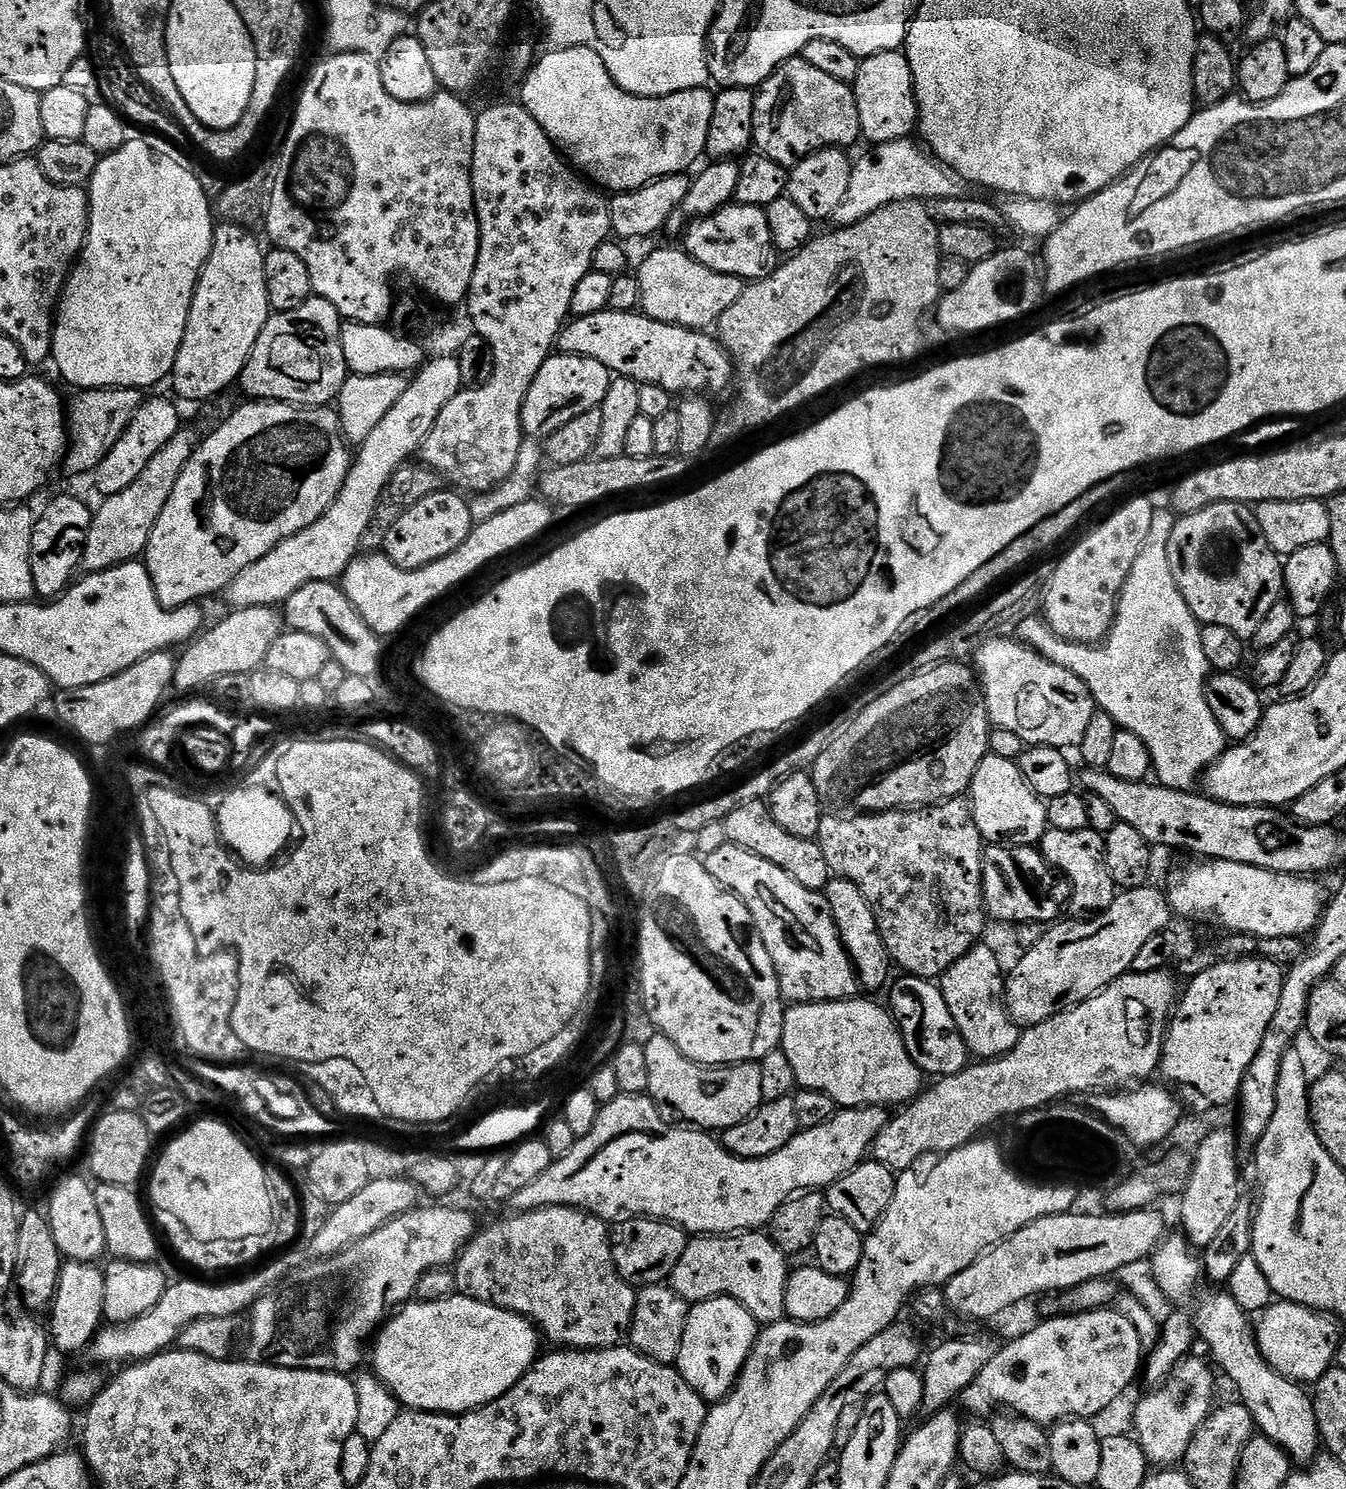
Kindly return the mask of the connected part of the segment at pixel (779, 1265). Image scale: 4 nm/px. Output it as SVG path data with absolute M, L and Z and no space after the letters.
M760 1230L731 1236L700 1234L689 1239L682 1258L678 1258L678 1266L674 1266L670 1277L670 1287L681 1298L692 1304L700 1304L703 1300L712 1300L716 1296L728 1296L732 1300L737 1300L742 1306L746 1306L746 1310L750 1310L757 1325L777 1324L779 1320L785 1319L784 1311L786 1310L786 1282L790 1264L784 1260L787 1260L785 1253L781 1252L780 1247Z

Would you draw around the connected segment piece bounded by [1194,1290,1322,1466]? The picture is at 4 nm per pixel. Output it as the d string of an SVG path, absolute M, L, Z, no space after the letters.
M1216 1290L1213 1296L1208 1296L1201 1302L1198 1312L1194 1314L1194 1327L1199 1339L1204 1340L1206 1347L1212 1351L1211 1359L1218 1365L1219 1371L1229 1376L1236 1383L1240 1391L1239 1403L1246 1406L1252 1415L1252 1423L1258 1429L1259 1435L1265 1436L1270 1442L1274 1442L1282 1449L1296 1466L1307 1466L1321 1453L1322 1441L1318 1430L1318 1418L1314 1414L1312 1396L1307 1387L1301 1386L1297 1381L1291 1380L1278 1368L1271 1368L1268 1361L1260 1355L1260 1348L1256 1344L1256 1329L1249 1313L1234 1302L1234 1298L1227 1291Z

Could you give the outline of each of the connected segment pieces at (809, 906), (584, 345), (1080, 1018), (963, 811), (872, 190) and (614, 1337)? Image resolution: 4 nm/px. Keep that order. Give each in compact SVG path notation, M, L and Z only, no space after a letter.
M723 844L714 854L703 857L706 870L740 899L750 910L755 935L762 938L774 962L780 995L792 1004L821 1004L827 1000L851 1000L861 991L852 960L840 940L823 892L808 890L790 878L782 866L774 866L750 850Z
M605 310L589 316L569 319L560 329L558 348L563 355L594 358L616 376L625 376L640 384L662 386L679 394L713 394L729 391L734 380L731 356L715 335L704 330L683 328L658 322L635 312Z
M1168 970L1129 971L1127 976L1120 976L1110 982L1110 986L1106 986L1089 1000L1084 1000L1073 1008L1066 1008L1046 1022L1035 1024L1033 1028L1023 1029L1014 1050L1010 1050L1005 1056L996 1060L972 1062L958 1074L939 1077L932 1089L929 1087L921 1091L915 1100L897 1111L900 1112L897 1116L893 1115L889 1119L888 1125L876 1135L876 1141L872 1143L871 1159L885 1164L899 1174L913 1167L931 1152L943 1154L961 1148L973 1138L979 1137L983 1128L998 1123L1003 1116L1016 1118L1021 1112L1035 1112L1043 1109L1043 1104L1051 1105L1056 1102L1051 1100L1068 1096L1071 1092L1092 1094L1097 1090L1120 1090L1133 1082L1147 1081L1151 1077L1148 1075L1159 1069L1160 1057L1164 1051L1164 1037L1168 1035L1170 1017L1178 1000L1177 977L1172 977L1170 973Z
M953 798L933 804L927 810L889 810L871 814L852 814L849 820L839 820L836 814L826 814L820 823L818 843L822 854L826 854L826 862L830 866L832 876L854 882L858 890L872 903L874 918L878 922L878 930L882 934L882 942L886 946L892 963L901 973L909 976L920 976L923 980L935 981L944 975L944 971L956 962L962 954L975 948L984 932L986 909L984 906L984 850L986 841L981 838L978 826L972 817L972 805L967 799Z
M915 139L895 140L885 144L877 144L869 147L868 153L859 161L852 165L850 174L850 186L846 190L846 198L842 198L842 206L834 210L831 223L833 225L849 228L851 224L857 224L862 218L874 214L874 210L882 210L882 206L890 206L894 202L904 202L906 200L919 200L927 202L938 198L962 198L969 195L970 185L967 180L963 180L950 168L945 168L931 152L925 150L919 143L915 144Z
M536 1208L533 1212L516 1212L505 1220L496 1220L489 1228L481 1227L476 1235L469 1240L464 1251L454 1261L456 1274L456 1291L459 1295L469 1296L478 1302L486 1302L490 1306L498 1306L502 1310L510 1310L519 1316L525 1316L536 1325L542 1333L543 1339L559 1346L564 1350L579 1350L592 1352L595 1348L614 1348L621 1343L620 1340L629 1335L632 1327L632 1315L636 1305L637 1289L631 1288L618 1274L612 1257L610 1246L610 1228L605 1221L600 1220L594 1214L583 1212L580 1208Z

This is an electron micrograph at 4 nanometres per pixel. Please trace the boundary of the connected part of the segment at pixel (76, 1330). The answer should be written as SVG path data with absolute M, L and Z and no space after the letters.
M68 1260L60 1271L60 1277L57 1282L56 1296L52 1300L50 1314L54 1318L50 1320L50 1344L53 1349L60 1352L80 1352L85 1351L87 1343L94 1336L96 1326L93 1326L93 1318L98 1322L104 1320L104 1303L106 1302L106 1282L104 1281L104 1268L95 1263L86 1261Z

